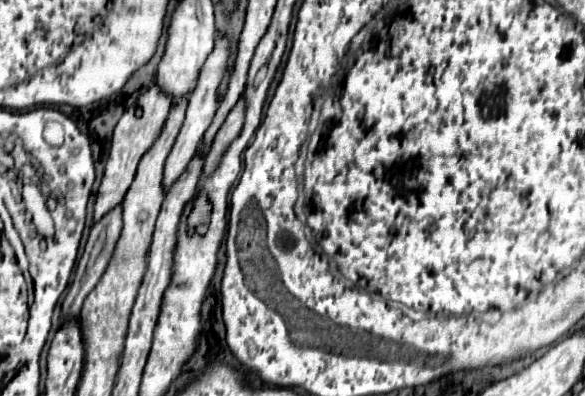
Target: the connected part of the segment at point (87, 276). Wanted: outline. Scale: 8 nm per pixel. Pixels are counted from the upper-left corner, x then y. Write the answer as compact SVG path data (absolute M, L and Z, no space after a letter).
M121 204L115 206L115 210L109 210L99 222L93 224L91 234L89 234L89 240L87 240L87 246L85 246L85 252L83 252L79 264L77 264L73 282L71 282L71 286L67 290L67 296L65 296L63 304L61 304L61 324L67 322L67 320L73 320L75 316L79 316L79 310L81 310L83 300L87 298L87 294L95 288L95 284L99 282L99 278L107 270L107 262L113 256L113 250L115 250L117 238L121 234L121 228L123 228L123 210L121 210Z

